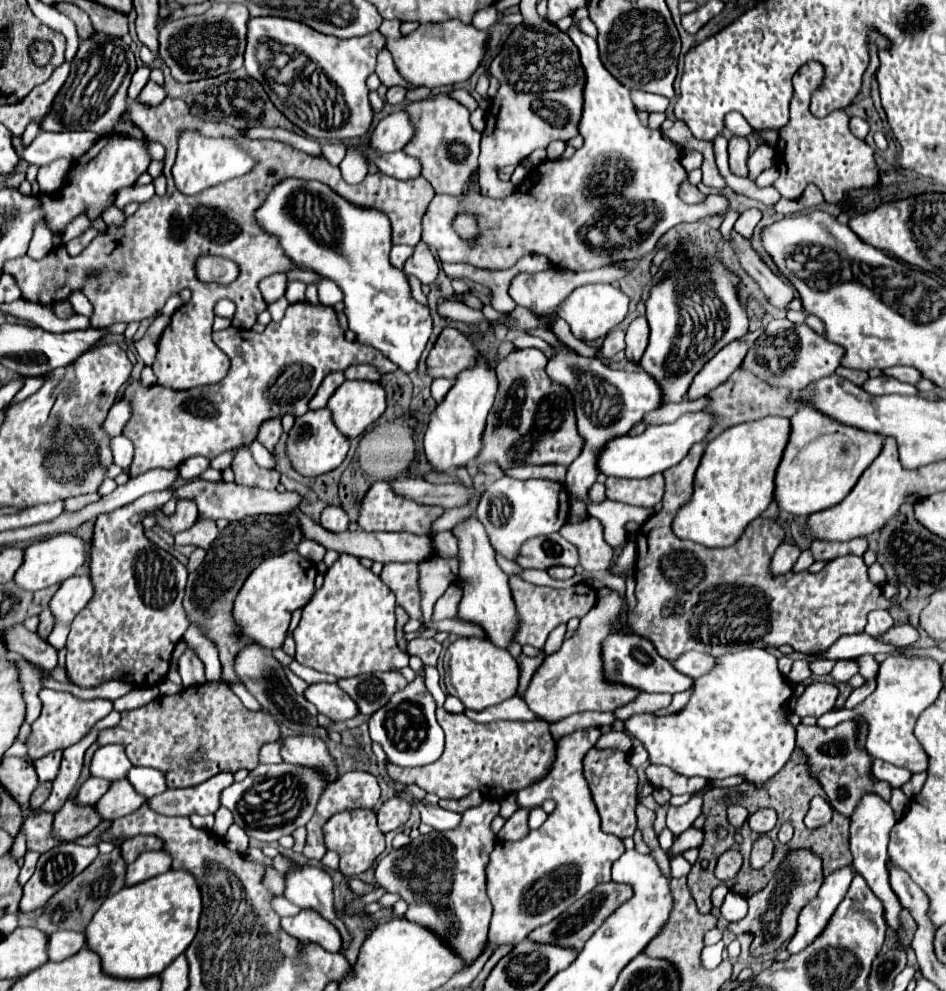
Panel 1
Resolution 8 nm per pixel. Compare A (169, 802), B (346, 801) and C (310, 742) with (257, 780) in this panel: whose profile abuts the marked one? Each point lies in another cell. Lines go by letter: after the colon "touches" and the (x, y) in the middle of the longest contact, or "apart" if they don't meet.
A: touches (223, 790)
B: touches (317, 804)
C: touches (310, 767)

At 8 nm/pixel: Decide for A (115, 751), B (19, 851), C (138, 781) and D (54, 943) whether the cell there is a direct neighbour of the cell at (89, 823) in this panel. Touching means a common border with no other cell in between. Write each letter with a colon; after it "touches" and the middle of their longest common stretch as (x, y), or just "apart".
A: apart
B: apart
C: apart
D: apart

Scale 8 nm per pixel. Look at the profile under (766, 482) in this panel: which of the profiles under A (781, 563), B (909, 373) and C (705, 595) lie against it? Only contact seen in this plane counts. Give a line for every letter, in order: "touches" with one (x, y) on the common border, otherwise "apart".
A: apart
B: apart
C: touches (688, 500)

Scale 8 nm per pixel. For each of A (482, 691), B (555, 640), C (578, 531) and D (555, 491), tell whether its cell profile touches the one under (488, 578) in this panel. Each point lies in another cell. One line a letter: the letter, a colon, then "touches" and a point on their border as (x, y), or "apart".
A: touches (495, 645)
B: apart
C: apart
D: touches (486, 533)

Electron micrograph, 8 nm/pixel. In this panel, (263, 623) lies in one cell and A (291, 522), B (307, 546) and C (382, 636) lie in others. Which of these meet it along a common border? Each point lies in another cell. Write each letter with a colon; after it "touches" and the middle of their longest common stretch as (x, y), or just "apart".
A: touches (241, 587)
B: touches (305, 558)
C: touches (310, 598)

